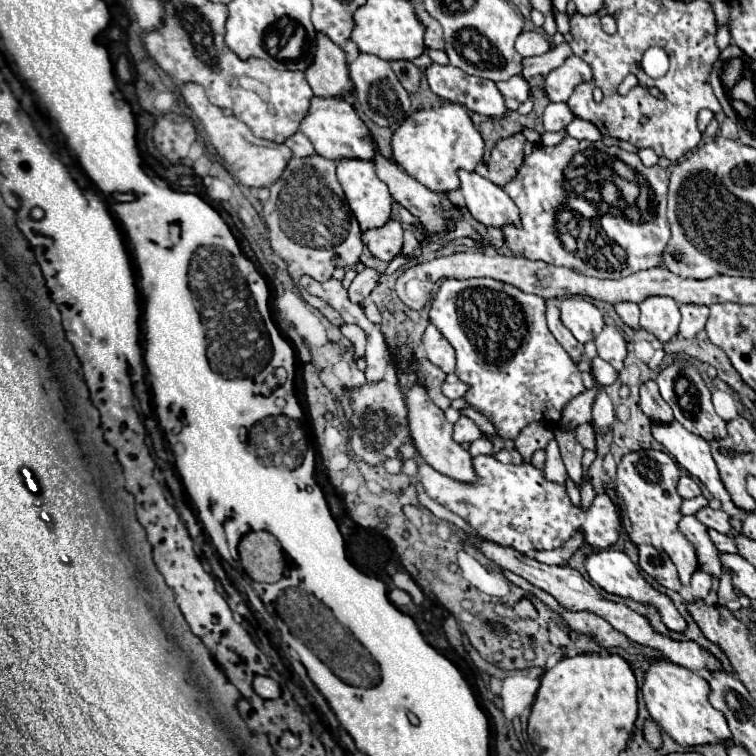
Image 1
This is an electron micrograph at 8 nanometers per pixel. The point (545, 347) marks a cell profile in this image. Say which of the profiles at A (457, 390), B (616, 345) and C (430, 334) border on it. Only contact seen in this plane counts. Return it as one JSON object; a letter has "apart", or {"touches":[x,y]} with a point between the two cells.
{"A":{"touches":[462,382]},"B":"apart","C":{"touches":[448,342]}}

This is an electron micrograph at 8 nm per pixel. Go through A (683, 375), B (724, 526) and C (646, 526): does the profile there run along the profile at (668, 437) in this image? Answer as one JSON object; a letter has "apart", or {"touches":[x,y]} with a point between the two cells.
{"A":{"touches":[690,431]},"B":{"touches":[728,518]},"C":{"touches":[675,460]}}

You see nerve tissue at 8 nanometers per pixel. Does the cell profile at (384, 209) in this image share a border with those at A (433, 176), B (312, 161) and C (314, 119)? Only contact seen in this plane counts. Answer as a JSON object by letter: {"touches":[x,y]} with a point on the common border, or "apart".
{"A":"apart","B":{"touches":[345,198]},"C":{"touches":[351,156]}}

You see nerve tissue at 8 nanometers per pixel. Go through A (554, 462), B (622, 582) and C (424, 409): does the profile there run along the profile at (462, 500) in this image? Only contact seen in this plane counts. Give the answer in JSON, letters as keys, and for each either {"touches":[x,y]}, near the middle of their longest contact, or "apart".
{"A":{"touches":[551,481]},"B":{"touches":[602,548]},"C":{"touches":[453,478]}}

